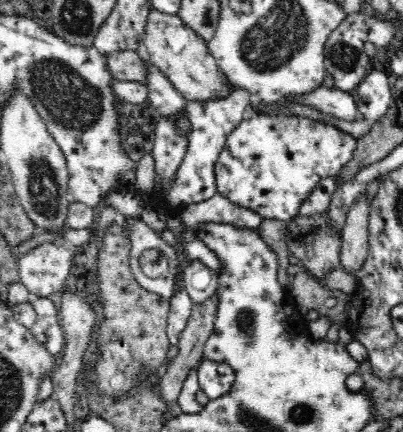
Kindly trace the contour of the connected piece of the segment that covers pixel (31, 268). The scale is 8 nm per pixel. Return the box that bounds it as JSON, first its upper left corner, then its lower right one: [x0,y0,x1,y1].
[18,241,71,298]

